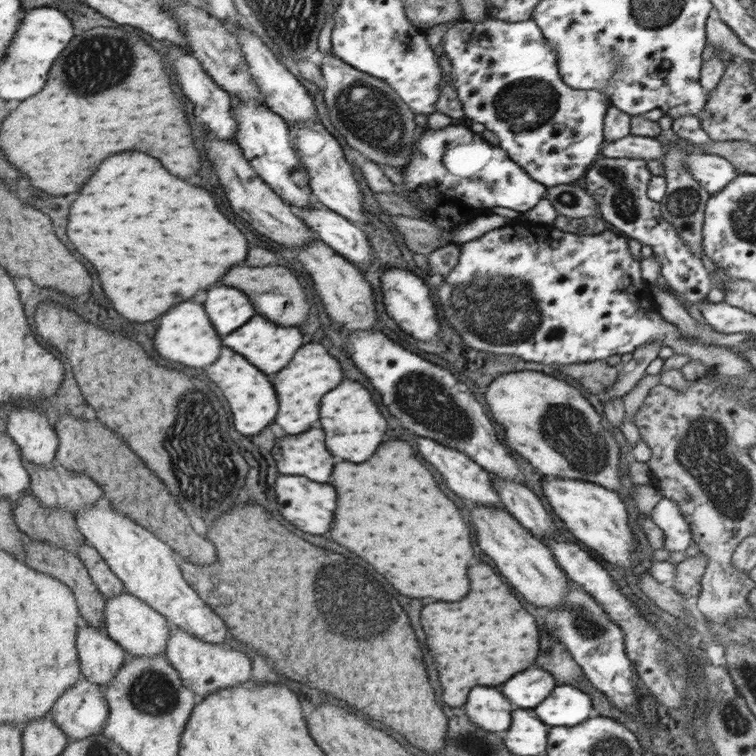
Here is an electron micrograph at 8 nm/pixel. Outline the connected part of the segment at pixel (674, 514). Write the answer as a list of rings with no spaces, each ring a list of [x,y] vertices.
[[[668,498],[661,499],[652,510],[651,520],[664,532],[664,550],[670,553],[686,551],[693,544],[692,527],[676,502]]]

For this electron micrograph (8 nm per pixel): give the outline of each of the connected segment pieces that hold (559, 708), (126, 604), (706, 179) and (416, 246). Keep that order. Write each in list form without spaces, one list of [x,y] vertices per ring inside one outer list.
[[[560,686],[560,688],[556,688],[556,696],[544,699],[538,707],[533,709],[534,712],[538,712],[540,719],[548,726],[576,726],[576,724],[580,724],[592,716],[594,706],[592,706],[590,696],[584,694],[582,690],[572,688],[572,686]]]
[[[130,591],[109,599],[106,628],[112,639],[120,641],[127,654],[134,653],[134,655],[144,657],[168,654],[168,645],[170,645],[173,630],[168,617],[152,607],[148,601],[140,599]]]
[[[692,153],[685,157],[682,163],[686,171],[710,194],[728,187],[728,184],[740,175],[732,161],[712,154]]]
[[[403,215],[390,216],[390,224],[404,236],[405,244],[418,254],[429,255],[434,250],[448,245],[448,239],[442,237],[442,229],[422,218]]]

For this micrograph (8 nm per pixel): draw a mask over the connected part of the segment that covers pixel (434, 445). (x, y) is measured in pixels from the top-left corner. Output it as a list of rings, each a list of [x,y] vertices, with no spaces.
[[[416,438],[416,444],[418,444],[420,452],[424,452],[424,456],[428,456],[428,464],[432,464],[442,474],[442,478],[450,490],[454,490],[456,494],[460,494],[464,498],[470,498],[472,502],[476,502],[480,506],[506,509],[501,494],[495,491],[490,482],[490,473],[476,464],[469,456],[454,450],[454,448],[446,448],[446,446],[442,446],[434,440],[428,440],[428,438]]]

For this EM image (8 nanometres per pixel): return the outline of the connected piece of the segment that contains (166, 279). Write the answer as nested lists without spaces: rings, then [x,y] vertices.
[[[144,152],[108,158],[108,164],[90,180],[72,208],[70,238],[98,268],[116,308],[134,322],[158,320],[174,306],[194,298],[200,290],[218,284],[250,254],[248,236],[218,208],[212,192],[170,174],[160,160]]]

